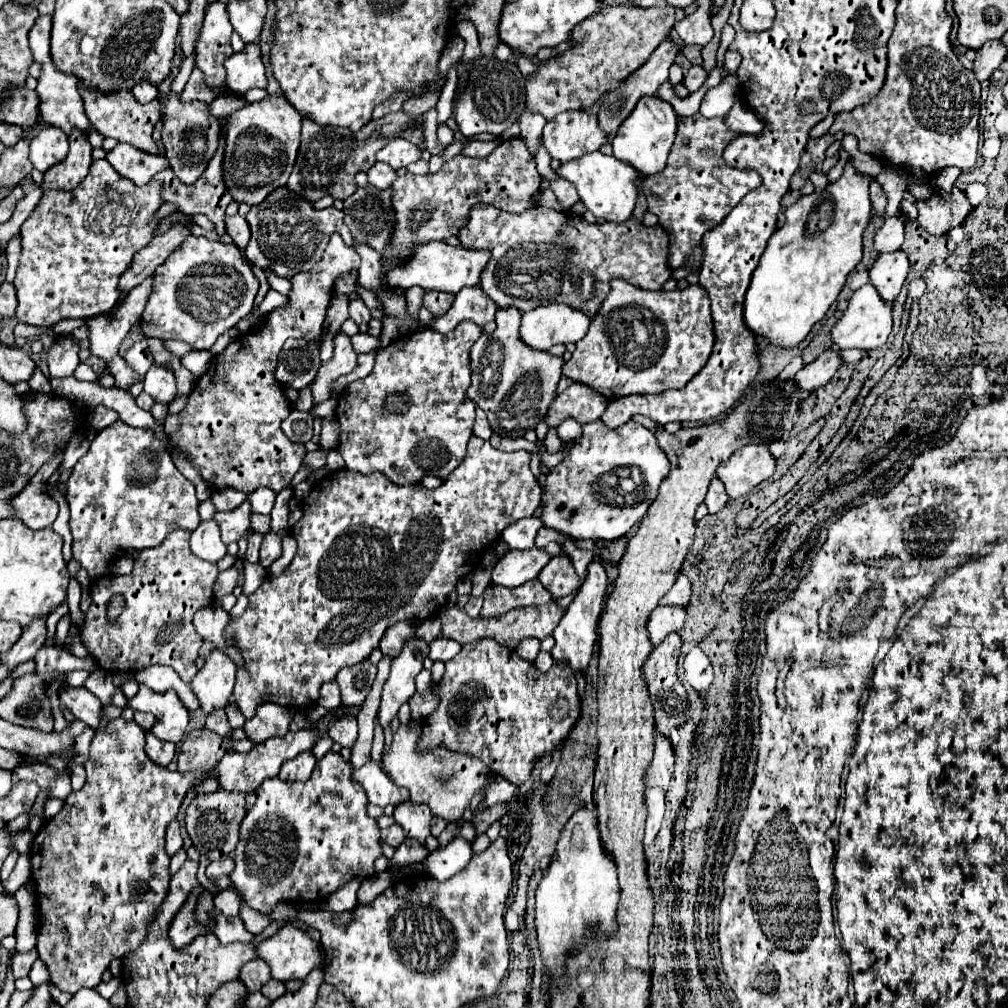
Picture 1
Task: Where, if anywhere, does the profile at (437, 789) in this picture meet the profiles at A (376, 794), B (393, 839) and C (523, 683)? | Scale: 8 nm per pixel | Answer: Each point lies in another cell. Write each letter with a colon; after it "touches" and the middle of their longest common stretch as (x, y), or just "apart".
A: touches (395, 781)
B: apart
C: touches (462, 753)

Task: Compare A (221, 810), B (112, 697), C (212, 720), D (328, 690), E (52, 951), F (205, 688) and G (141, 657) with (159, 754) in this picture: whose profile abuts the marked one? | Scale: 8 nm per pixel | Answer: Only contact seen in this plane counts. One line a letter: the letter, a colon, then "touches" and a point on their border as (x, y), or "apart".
A: apart
B: apart
C: apart
D: apart
E: touches (148, 755)
F: apart
G: apart

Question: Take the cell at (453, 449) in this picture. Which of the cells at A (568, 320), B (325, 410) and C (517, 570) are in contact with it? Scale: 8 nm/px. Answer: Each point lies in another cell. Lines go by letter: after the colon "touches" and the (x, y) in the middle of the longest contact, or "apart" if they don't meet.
A: apart
B: touches (337, 405)
C: apart

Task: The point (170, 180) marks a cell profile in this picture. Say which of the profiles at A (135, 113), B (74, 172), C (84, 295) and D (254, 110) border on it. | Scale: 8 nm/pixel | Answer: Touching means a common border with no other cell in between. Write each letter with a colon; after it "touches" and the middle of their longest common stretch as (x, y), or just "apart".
A: apart
B: apart
C: touches (160, 189)
D: touches (221, 173)

